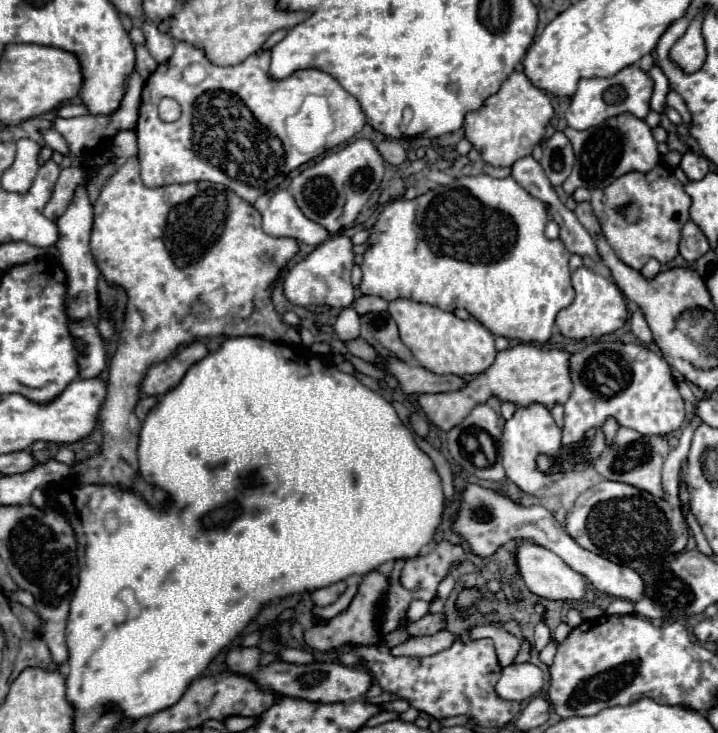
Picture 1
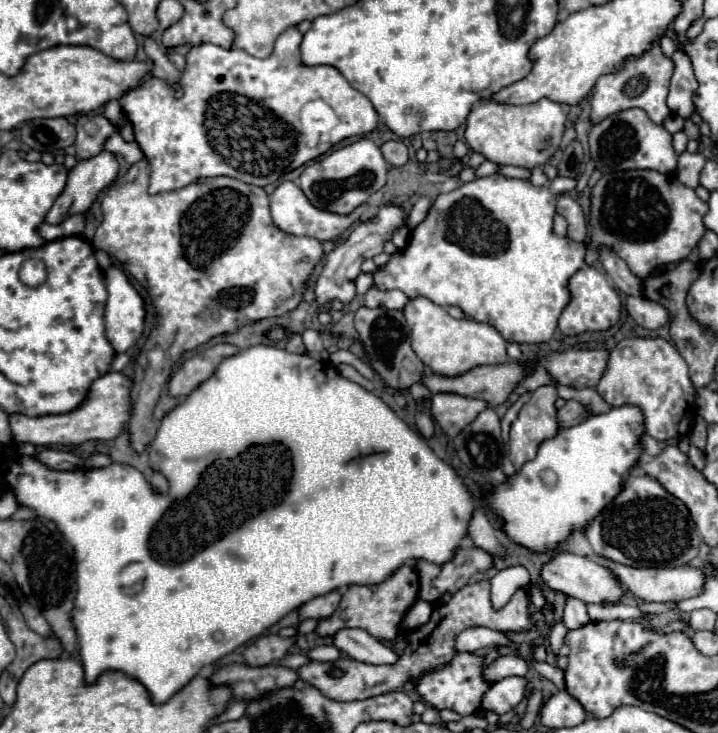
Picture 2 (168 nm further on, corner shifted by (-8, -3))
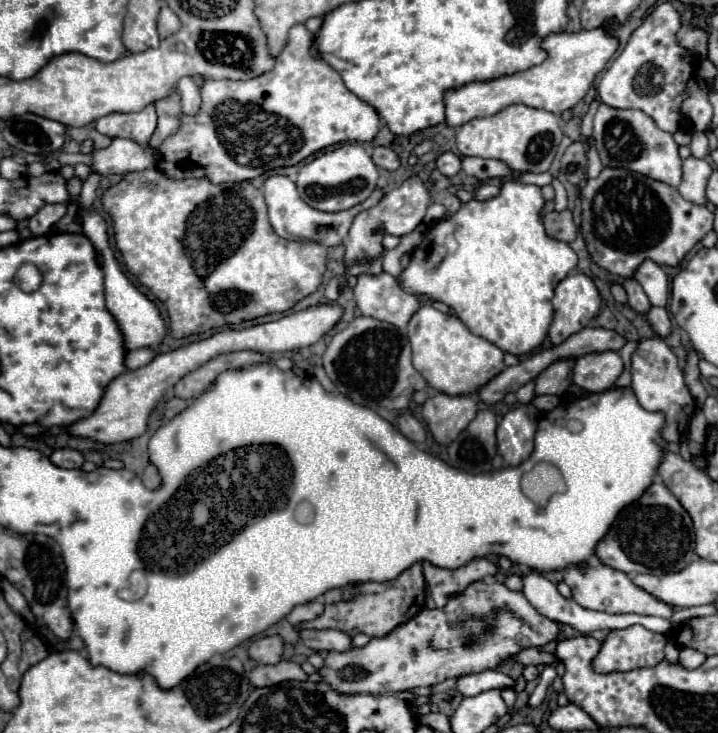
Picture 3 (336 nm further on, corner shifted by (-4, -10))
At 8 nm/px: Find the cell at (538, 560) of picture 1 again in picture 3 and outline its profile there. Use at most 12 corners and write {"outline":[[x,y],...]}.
{"outline":[[572,564],[564,582],[590,610],[670,618],[672,608],[604,564]]}

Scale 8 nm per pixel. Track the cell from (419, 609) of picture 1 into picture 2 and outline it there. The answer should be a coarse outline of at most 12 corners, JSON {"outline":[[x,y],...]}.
{"outline":[[418,599],[400,629],[410,631],[430,619],[432,603]]}

